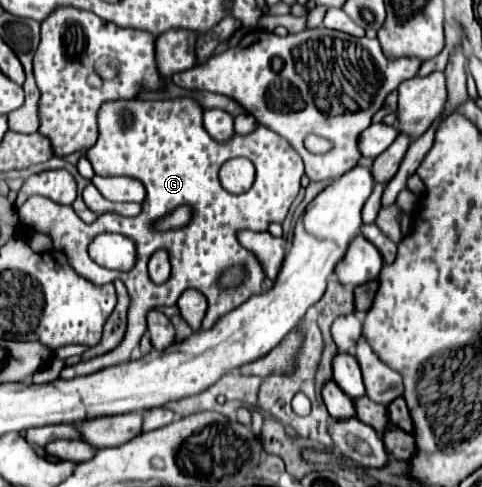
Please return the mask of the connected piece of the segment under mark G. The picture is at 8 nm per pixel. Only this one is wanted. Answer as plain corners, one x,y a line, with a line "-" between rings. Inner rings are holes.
177,97
169,101
107,101
97,113
97,125
99,139
87,151
87,159
91,161
97,175
125,175
139,179
145,187
141,213
136,217
105,213
97,215
97,219
87,225
75,215
71,207
61,207
45,197
31,197
25,203
25,209
19,209
19,219
25,225
35,227
35,231
51,235
53,247
67,253
73,269
79,275
95,285
105,285
121,279
131,297
129,327
121,345
101,357
93,357
91,361
81,361
77,365
65,367
61,371
61,379
89,375
99,369
129,361
133,349
139,345
139,339
145,333
147,311
153,307
175,305
183,289
197,289
207,297
209,309
201,325
205,330
211,329
219,317
245,303
251,295
261,293
261,281
265,279
265,273
257,259
247,249
237,245
237,231
267,231
269,223
281,223
301,189
303,177
301,155
289,145
289,141
263,125
259,125
245,137
235,135
229,143
217,143
215,139
211,139
203,127
203,107
191,97
-
127,109
133,113
133,125
129,129
123,129
121,115
-
233,157
247,157
257,169
253,189
241,195
227,193
219,183
221,165
-
179,205
193,207
193,219
189,225
165,233
151,229
153,221
171,213
-
99,233
121,233
137,243
137,261
131,271
111,271
97,267
97,263
89,259
87,245
-
159,249
165,249
169,253
171,263
171,277
163,285
155,285
147,275
147,261
-
231,265
241,265
247,271
245,281
237,289
221,289
221,273
225,273
225,269
231,269

